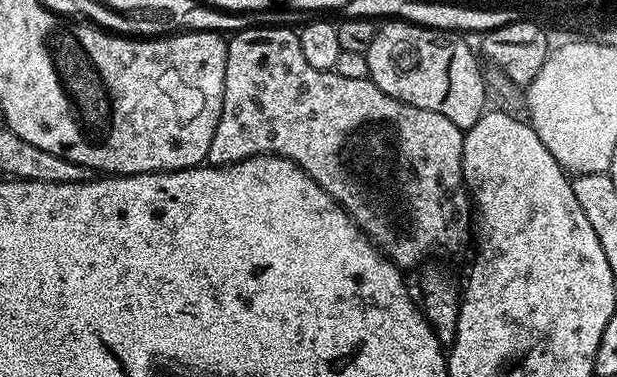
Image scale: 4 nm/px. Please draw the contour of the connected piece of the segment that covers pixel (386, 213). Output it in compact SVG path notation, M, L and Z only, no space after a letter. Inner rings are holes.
M242 29L231 34L226 55L226 83L222 99L222 115L218 119L218 127L214 131L214 143L210 143L207 164L233 165L251 157L285 157L296 165L300 165L311 177L332 196L339 205L348 212L354 224L368 236L368 240L392 261L401 271L409 271L419 261L429 260L428 253L435 249L460 249L469 244L470 234L474 229L474 206L470 200L468 186L464 184L462 171L462 147L465 130L459 129L446 115L438 115L438 111L426 111L422 107L414 107L386 95L371 79L342 79L335 71L310 67L306 63L306 55L302 55L302 43L299 32L295 29Z

